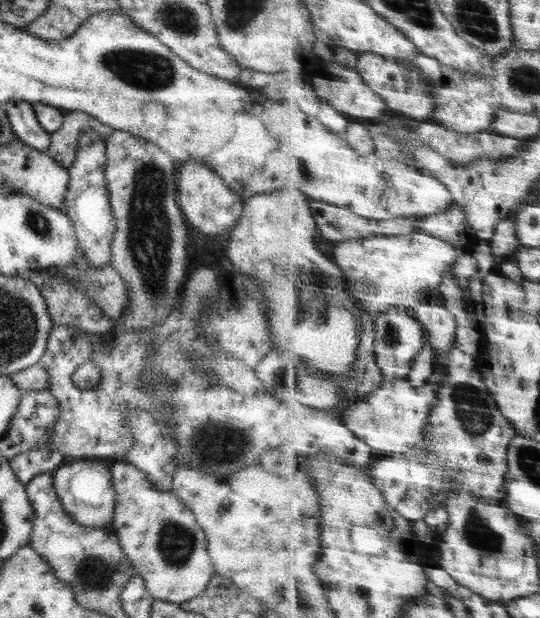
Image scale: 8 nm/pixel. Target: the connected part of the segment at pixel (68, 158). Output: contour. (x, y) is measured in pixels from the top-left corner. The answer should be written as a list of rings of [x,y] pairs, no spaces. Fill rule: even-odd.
[[[69,111],[63,116],[63,121],[60,128],[50,133],[50,147],[48,147],[47,155],[56,160],[66,169],[70,169],[76,149],[78,149],[78,137],[80,131],[92,127],[94,132],[106,139],[114,133],[114,129],[110,126],[103,125],[89,114],[80,111]]]

